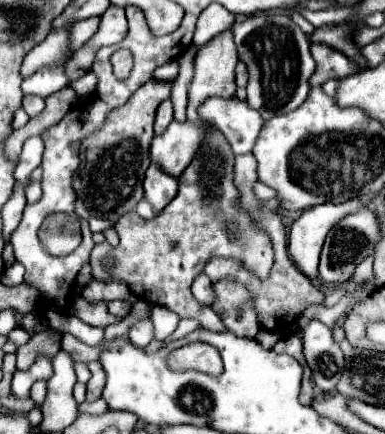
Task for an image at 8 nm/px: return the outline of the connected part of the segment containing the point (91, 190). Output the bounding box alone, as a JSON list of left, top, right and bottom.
[74,79,170,221]

